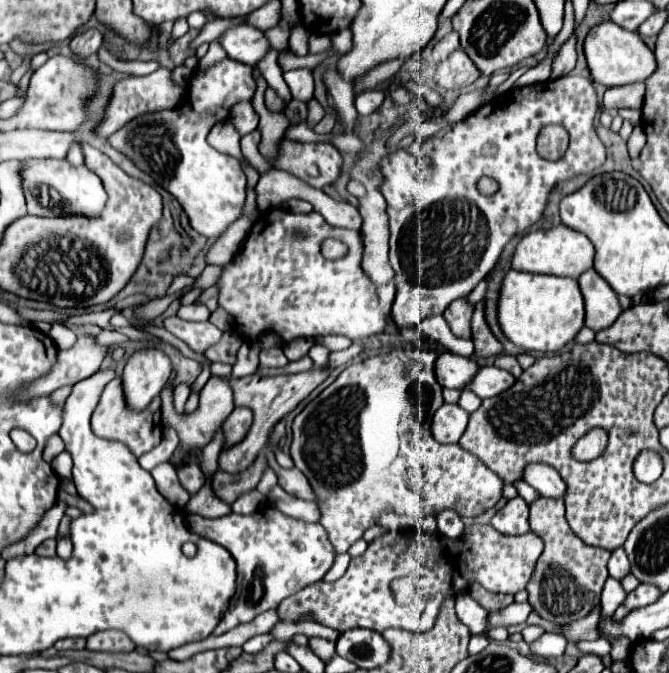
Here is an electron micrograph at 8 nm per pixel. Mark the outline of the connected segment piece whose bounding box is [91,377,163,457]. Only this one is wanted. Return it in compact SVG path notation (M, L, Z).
M115 377L103 391L99 403L97 403L97 409L91 417L91 427L93 427L93 433L97 437L103 437L103 439L111 439L111 441L121 441L125 443L131 453L135 457L141 457L143 453L151 451L153 447L159 445L161 441L161 435L163 435L163 429L161 429L161 399L159 395L147 405L147 409L143 409L143 413L137 413L133 409L127 407L125 403L125 395L123 395L123 387L121 387L121 379Z

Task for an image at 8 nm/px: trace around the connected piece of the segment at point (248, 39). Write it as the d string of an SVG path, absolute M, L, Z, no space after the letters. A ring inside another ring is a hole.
M239 25L221 35L221 45L227 55L239 63L255 67L271 49L263 31L251 25Z

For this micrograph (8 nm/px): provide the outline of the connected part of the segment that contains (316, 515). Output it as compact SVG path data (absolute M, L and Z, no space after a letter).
M279 485L271 491L269 501L279 511L283 511L283 513L295 517L295 519L301 519L301 521L307 521L307 523L319 523L319 519L321 519L321 511L319 511L319 507L317 507L315 501L297 499L297 497L285 493Z

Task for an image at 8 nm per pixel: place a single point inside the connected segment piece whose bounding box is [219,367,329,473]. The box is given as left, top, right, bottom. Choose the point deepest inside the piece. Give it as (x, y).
(270, 398)

